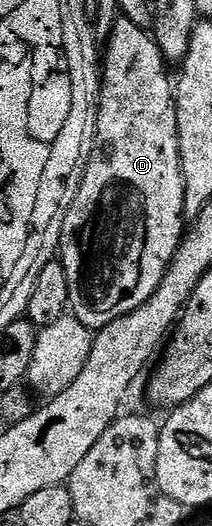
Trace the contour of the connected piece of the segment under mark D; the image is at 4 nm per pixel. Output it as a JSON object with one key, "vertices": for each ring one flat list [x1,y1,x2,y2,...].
{"vertices":[[124,17,115,22,104,50,96,103,97,131,58,238,60,261,68,276,69,313,94,332,140,308,156,292,184,237,178,112,172,78,166,75,168,63,153,37]]}

